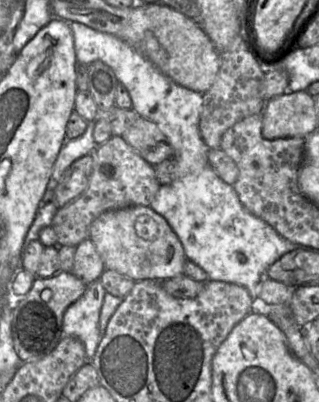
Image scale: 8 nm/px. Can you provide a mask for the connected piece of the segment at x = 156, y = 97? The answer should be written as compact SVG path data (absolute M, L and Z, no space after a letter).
M81 23L69 24L73 33L77 63L88 65L100 60L109 66L119 83L128 91L132 109L140 117L154 122L174 150L173 158L177 162L174 180L168 185L160 186L150 208L168 222L181 241L186 258L201 267L207 273L208 280L239 284L248 290L253 299L258 300L260 284L265 278L267 268L283 254L303 246L283 238L272 226L247 211L233 186L222 181L211 168L208 162L209 148L204 143L199 130L202 94L173 82L143 55L116 36L96 31Z

